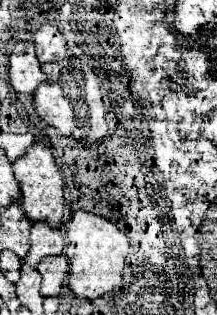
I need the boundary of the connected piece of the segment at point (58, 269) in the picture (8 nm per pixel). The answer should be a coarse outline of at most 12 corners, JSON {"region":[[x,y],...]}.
{"region":[[63,255],[45,257],[37,271],[43,275],[41,295],[59,297],[69,275]]}

